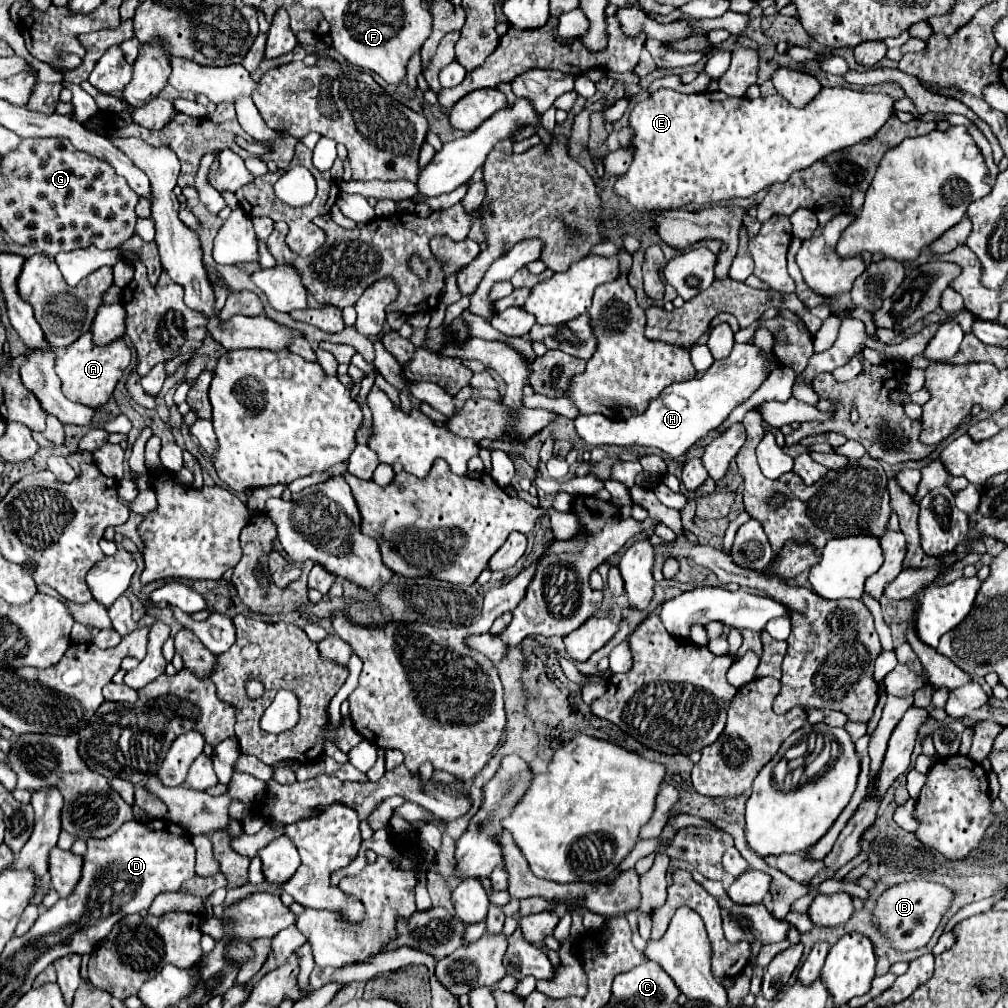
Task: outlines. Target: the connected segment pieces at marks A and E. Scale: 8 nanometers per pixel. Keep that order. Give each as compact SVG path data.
M86 332L74 344L70 344L66 350L60 352L60 358L56 360L54 370L58 378L62 380L62 392L68 400L80 402L92 410L98 410L112 396L114 386L122 378L128 364L130 364L130 348L124 338L108 346L94 346L90 332Z
M662 88L630 114L636 132L634 162L614 190L636 210L748 198L774 182L786 182L792 172L826 154L870 140L894 114L894 102L884 92L822 88L804 108L794 108L780 94L748 100L722 92L680 94Z

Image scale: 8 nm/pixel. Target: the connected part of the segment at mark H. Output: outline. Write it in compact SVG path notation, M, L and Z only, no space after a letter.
M734 344L730 356L716 360L702 378L692 378L668 386L658 396L658 400L650 402L648 410L642 414L618 422L606 418L604 414L578 416L574 426L578 436L590 446L646 446L658 448L676 460L686 454L688 448L694 446L700 438L716 430L738 404L748 400L766 380L768 370L774 368L778 368L778 362L774 362L774 358L766 358L754 344Z

